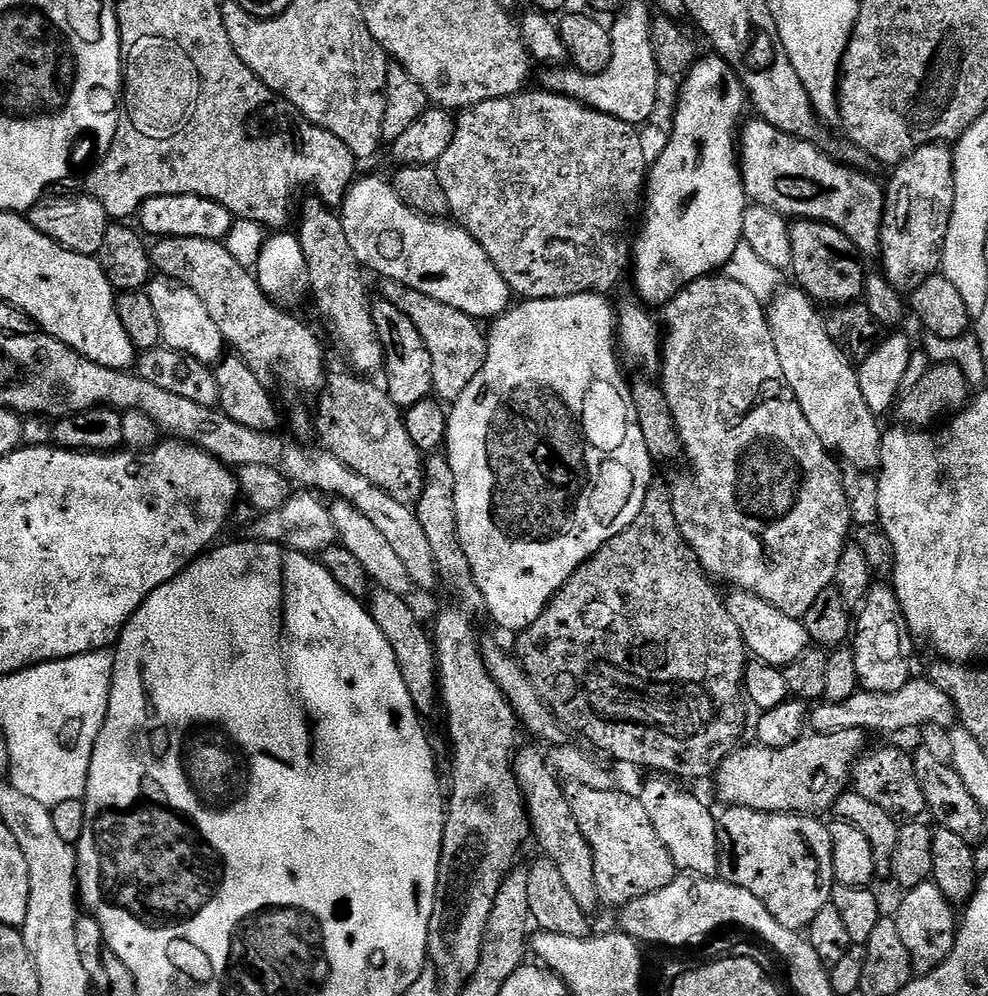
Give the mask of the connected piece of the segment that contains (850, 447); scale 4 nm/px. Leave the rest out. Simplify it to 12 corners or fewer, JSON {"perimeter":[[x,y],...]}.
{"perimeter":[[811,296],[766,308],[782,374],[810,430],[856,470],[882,427]]}

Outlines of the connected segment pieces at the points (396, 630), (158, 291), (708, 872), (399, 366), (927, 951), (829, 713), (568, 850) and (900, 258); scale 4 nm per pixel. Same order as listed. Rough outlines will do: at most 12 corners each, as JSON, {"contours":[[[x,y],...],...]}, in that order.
{"contours":[[[376,588],[366,607],[421,717],[438,708],[433,637],[409,601]],[[177,280],[146,291],[167,347],[209,366],[226,352],[202,298]],[[673,781],[638,795],[677,871],[719,873],[716,816]],[[372,300],[386,391],[401,410],[433,395],[422,334],[398,306]],[[934,883],[907,889],[894,913],[913,973],[942,966],[958,916]],[[927,678],[811,709],[813,733],[951,729],[956,707]],[[545,753],[512,769],[534,844],[578,906],[601,907],[594,854]],[[953,149],[895,165],[882,275],[911,294],[940,263],[954,214]]]}

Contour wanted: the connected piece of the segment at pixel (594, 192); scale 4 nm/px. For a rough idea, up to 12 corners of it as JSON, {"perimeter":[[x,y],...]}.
{"perimeter":[[543,90],[455,117],[451,219],[525,300],[608,294],[650,156]]}

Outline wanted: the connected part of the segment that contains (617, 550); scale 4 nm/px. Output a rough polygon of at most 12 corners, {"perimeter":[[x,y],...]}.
{"perimeter":[[667,483],[515,637],[561,725],[711,777],[746,649]]}

